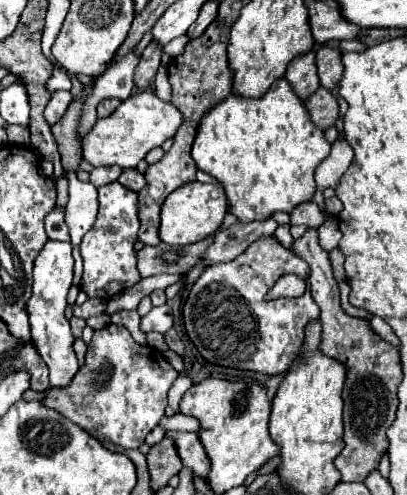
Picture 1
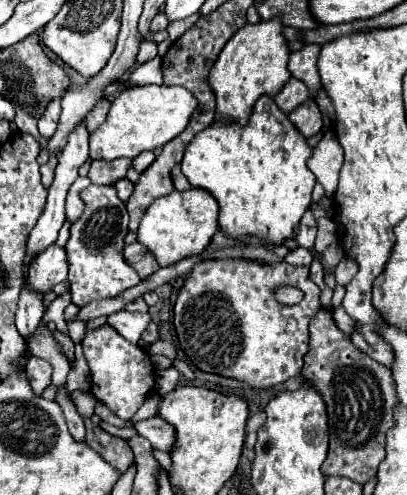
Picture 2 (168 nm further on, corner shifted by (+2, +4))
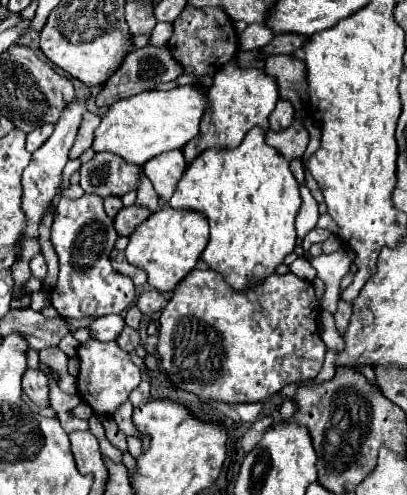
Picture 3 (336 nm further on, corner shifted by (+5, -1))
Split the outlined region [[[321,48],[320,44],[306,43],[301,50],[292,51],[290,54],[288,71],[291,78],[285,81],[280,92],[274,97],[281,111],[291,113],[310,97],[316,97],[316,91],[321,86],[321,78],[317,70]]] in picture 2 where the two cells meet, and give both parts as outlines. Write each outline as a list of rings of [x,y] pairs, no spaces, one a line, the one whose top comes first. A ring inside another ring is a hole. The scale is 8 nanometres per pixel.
[[[306,43],[298,52],[292,51],[289,58],[288,71],[291,77],[302,80],[308,86],[311,98],[316,97],[316,91],[321,86],[321,78],[317,70],[321,48],[320,44]]]
[[[291,77],[288,81],[285,81],[280,92],[276,93],[274,101],[279,104],[281,111],[291,113],[294,108],[304,104],[310,97],[308,86],[302,80]]]

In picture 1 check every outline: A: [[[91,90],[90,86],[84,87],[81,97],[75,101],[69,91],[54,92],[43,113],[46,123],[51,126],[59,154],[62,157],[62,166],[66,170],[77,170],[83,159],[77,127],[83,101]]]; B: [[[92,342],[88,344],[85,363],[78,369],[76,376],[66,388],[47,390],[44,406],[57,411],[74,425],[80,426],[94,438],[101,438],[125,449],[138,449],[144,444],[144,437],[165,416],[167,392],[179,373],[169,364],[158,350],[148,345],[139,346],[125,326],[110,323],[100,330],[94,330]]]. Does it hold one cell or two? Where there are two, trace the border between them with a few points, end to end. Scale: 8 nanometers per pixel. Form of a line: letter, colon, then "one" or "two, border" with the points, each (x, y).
A: two, border (73, 100), (60, 119), (51, 126)
B: one

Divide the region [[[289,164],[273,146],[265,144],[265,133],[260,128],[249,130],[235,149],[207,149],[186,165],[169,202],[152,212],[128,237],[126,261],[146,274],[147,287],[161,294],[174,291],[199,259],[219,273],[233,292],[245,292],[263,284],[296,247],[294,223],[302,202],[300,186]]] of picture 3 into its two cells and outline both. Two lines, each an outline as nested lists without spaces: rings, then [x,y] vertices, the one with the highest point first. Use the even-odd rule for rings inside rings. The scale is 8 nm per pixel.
[[[260,128],[249,130],[235,149],[207,149],[186,165],[175,192],[166,205],[186,212],[198,212],[206,218],[210,228],[209,242],[201,254],[208,269],[219,273],[233,292],[245,292],[261,285],[276,273],[283,259],[293,253],[297,232],[295,219],[301,208],[300,186],[289,169],[289,162],[273,146],[265,144],[265,133]]]
[[[165,204],[152,212],[128,238],[129,244],[124,250],[126,261],[146,274],[147,287],[163,294],[174,291],[177,284],[193,271],[209,242],[210,228],[206,218],[198,212],[173,209]]]

